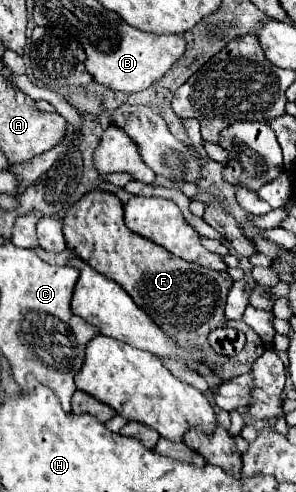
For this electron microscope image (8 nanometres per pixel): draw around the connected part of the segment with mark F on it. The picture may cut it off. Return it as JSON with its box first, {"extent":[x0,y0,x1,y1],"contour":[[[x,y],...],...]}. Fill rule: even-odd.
{"extent":[62,189,264,381],"contour":[[[92,189],[80,197],[68,209],[62,221],[62,233],[68,249],[74,255],[78,255],[90,267],[98,269],[98,273],[114,279],[168,335],[184,345],[200,345],[204,351],[204,363],[222,381],[248,373],[252,363],[264,353],[264,343],[242,319],[224,319],[226,295],[234,283],[228,271],[214,271],[188,263],[180,257],[174,257],[154,241],[146,241],[144,237],[128,231],[122,217],[122,203],[114,193]],[[216,327],[240,329],[246,335],[246,349],[242,349],[236,357],[218,355],[208,343],[208,333]]]}

